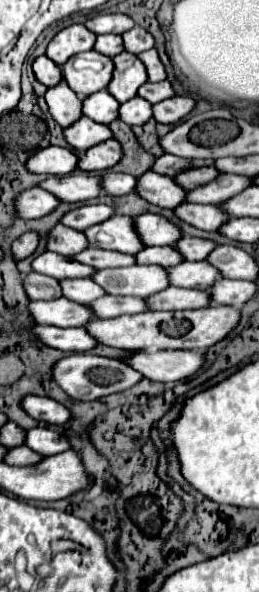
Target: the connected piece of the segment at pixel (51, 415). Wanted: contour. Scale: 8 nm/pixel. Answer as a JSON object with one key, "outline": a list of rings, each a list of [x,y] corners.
{"outline":[[[24,396],[20,400],[20,408],[34,420],[46,422],[46,424],[64,424],[70,420],[70,412],[52,398],[42,396]]]}

